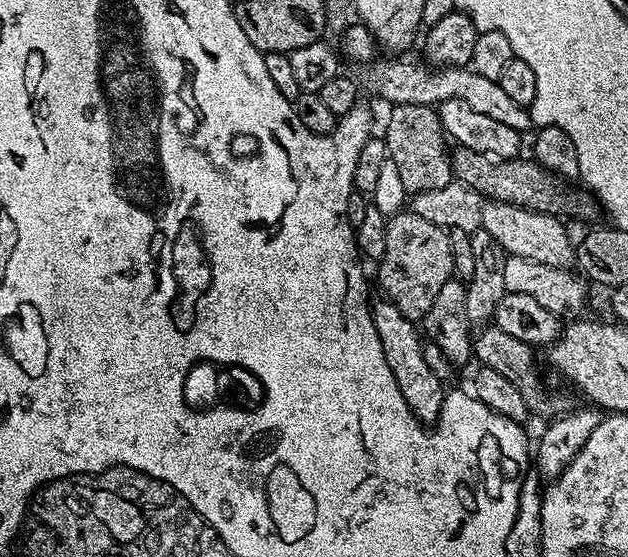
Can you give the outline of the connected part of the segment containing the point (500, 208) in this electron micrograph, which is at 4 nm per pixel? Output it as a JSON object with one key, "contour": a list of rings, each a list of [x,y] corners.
{"contour":[[[490,200],[482,208],[482,229],[499,251],[549,266],[566,268],[575,261],[576,254],[572,246],[570,250],[570,234],[562,222],[565,221],[561,217],[540,210],[525,210],[511,202]]]}

